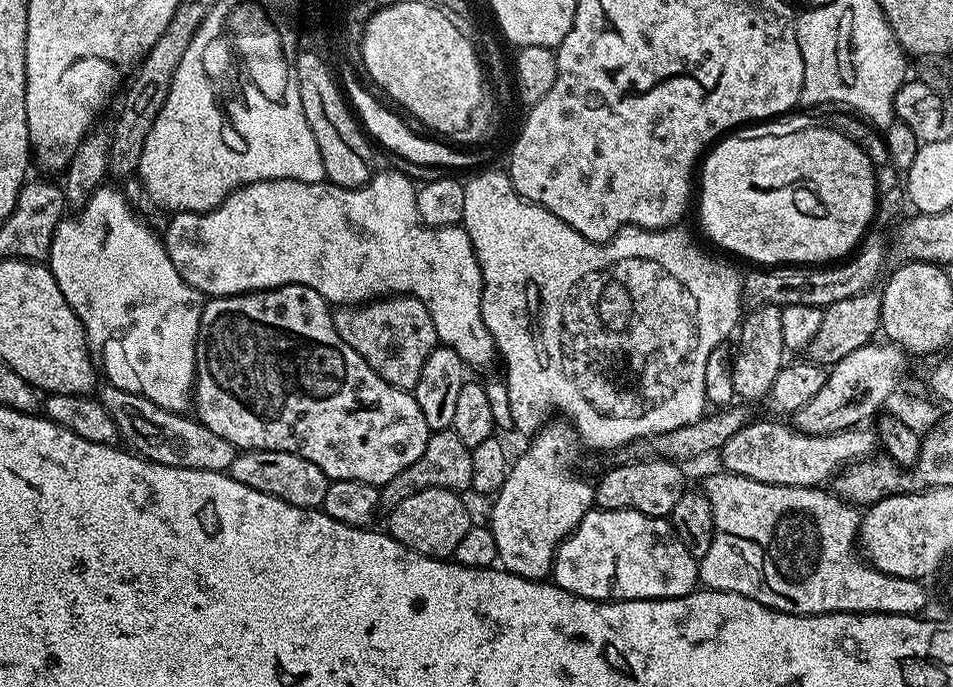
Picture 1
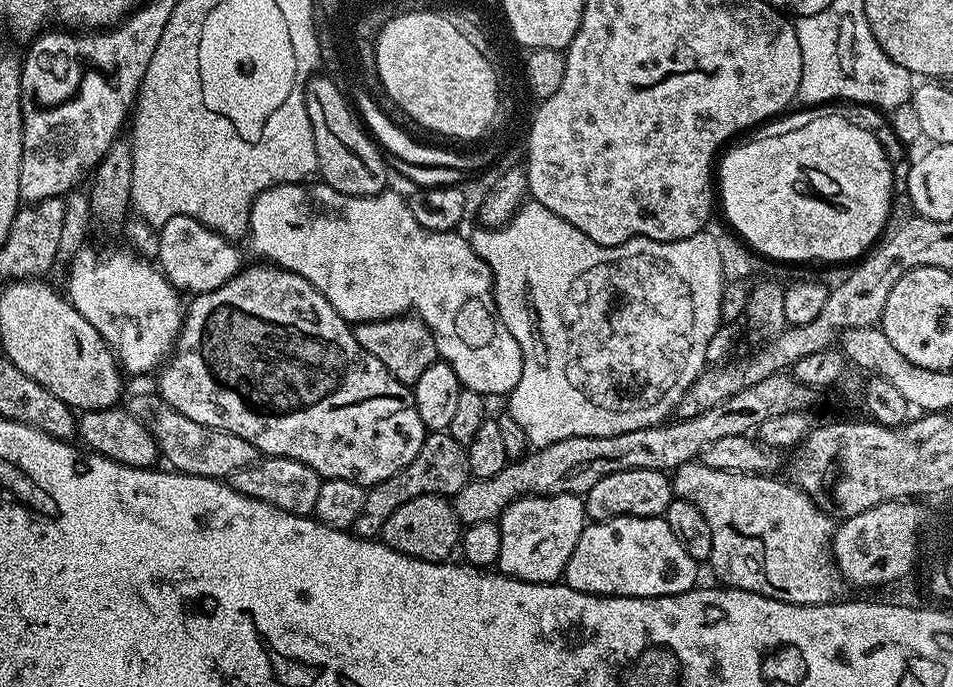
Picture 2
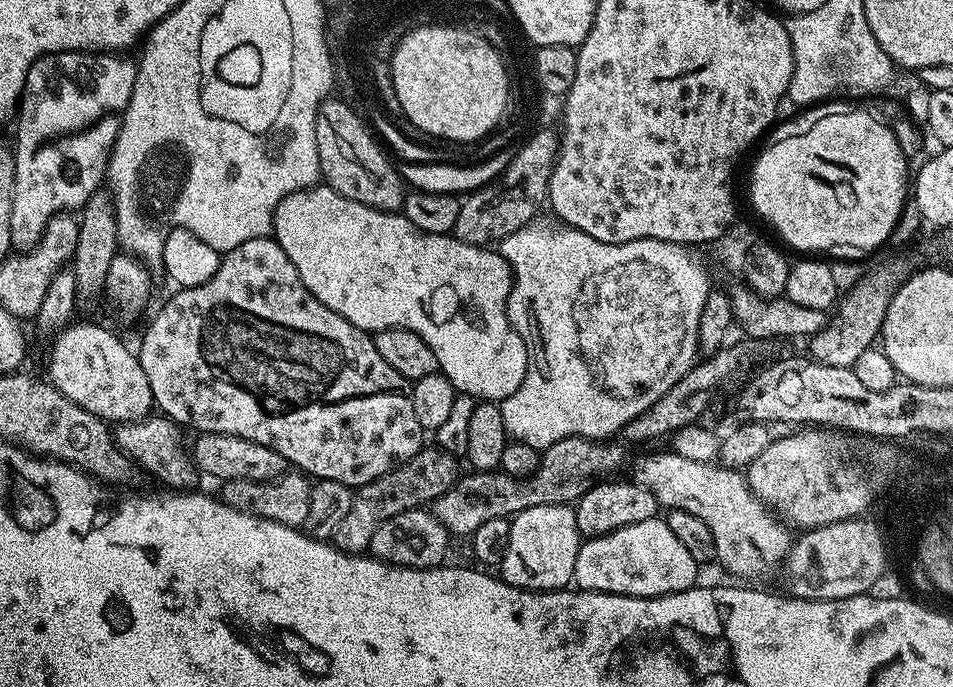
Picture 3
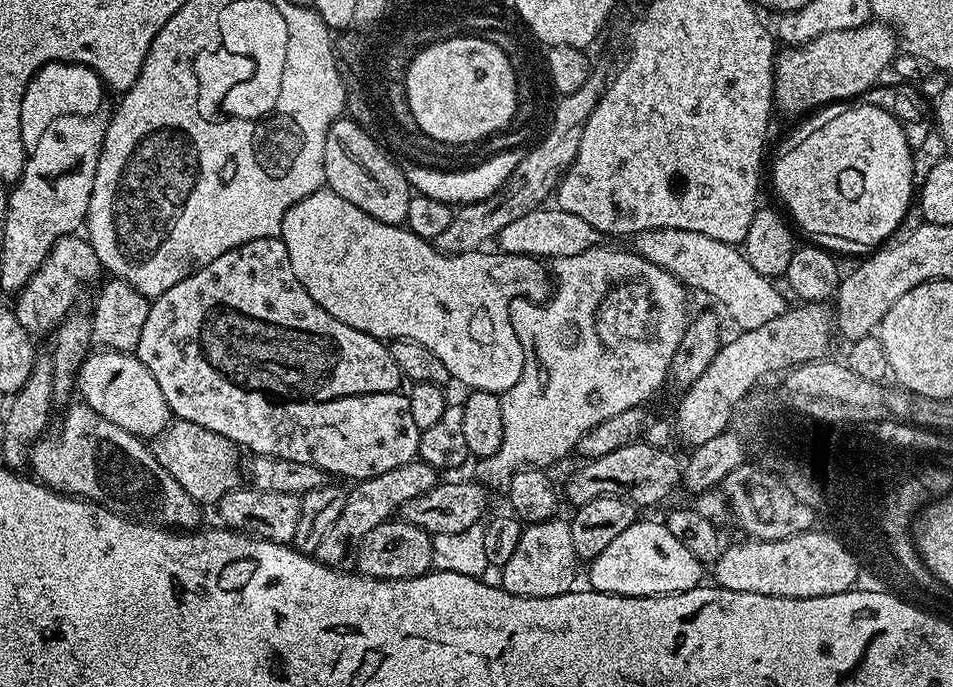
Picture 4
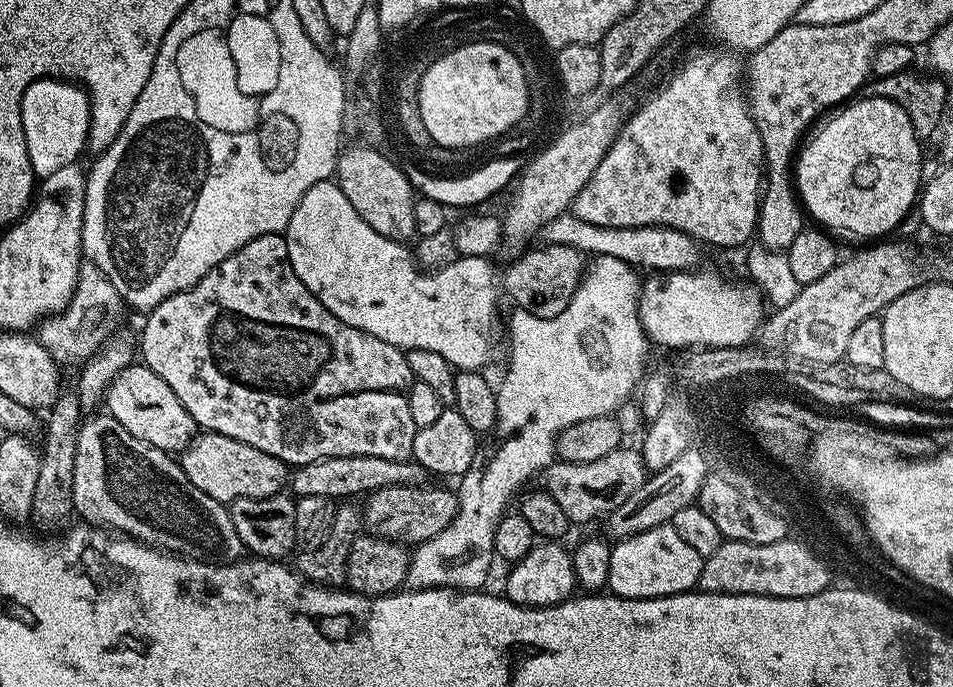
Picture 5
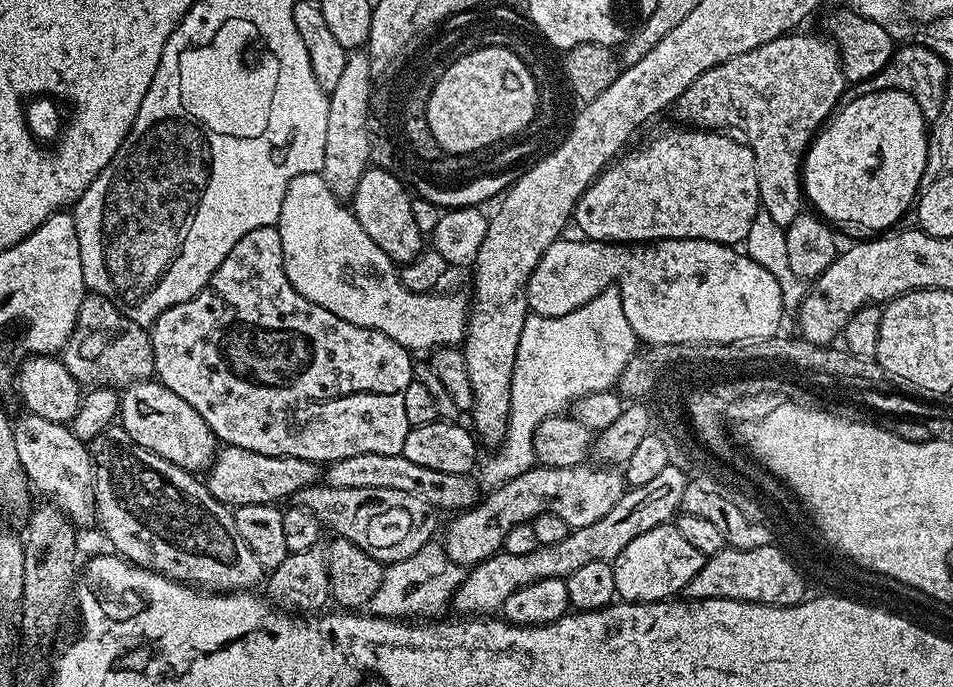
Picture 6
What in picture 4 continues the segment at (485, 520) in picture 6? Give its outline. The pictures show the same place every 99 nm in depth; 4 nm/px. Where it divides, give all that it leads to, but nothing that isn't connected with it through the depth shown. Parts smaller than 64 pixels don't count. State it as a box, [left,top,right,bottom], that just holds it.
[562,442,682,506]

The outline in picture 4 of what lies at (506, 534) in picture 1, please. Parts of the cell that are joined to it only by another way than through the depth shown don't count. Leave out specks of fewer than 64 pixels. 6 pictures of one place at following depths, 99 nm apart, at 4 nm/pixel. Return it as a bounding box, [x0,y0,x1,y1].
[499,518,578,598]

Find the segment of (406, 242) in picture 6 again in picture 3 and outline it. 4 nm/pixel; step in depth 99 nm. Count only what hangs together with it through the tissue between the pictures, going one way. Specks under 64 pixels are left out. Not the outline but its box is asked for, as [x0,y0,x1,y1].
[316,98,406,212]

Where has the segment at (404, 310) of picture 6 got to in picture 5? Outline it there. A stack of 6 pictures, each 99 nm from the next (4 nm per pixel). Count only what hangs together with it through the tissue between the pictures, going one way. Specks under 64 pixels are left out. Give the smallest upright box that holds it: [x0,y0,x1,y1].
[283,180,500,372]

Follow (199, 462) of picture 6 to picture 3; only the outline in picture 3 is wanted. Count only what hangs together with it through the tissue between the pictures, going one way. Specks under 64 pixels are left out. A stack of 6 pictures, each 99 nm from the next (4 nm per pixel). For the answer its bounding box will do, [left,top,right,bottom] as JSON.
[47,322,153,422]

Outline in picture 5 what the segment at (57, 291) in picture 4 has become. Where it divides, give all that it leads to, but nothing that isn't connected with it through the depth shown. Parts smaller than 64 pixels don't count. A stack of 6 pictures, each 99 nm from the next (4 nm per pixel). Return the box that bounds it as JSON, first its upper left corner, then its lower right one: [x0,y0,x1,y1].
[38,262,126,365]

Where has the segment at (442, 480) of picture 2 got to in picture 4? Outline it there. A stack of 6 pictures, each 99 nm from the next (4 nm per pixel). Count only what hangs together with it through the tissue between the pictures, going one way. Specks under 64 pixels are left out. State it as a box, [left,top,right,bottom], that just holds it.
[314,458,437,569]

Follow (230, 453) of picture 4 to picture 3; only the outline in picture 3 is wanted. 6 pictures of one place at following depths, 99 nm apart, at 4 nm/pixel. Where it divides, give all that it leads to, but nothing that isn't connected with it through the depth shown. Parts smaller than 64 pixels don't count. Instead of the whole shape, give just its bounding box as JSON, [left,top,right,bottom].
[114,414,198,490]

